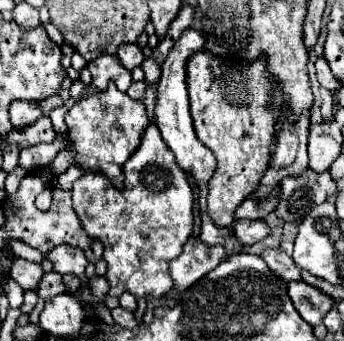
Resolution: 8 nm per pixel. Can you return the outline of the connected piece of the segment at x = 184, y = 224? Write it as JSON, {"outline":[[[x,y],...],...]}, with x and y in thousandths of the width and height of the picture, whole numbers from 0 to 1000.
{"outline":[[[445,355],[416,378],[410,425],[369,472],[369,525],[358,554],[334,554],[323,531],[294,501],[253,501],[212,537],[212,613],[235,642],[241,672],[259,695],[288,701],[305,718],[299,760],[311,765],[311,824],[323,836],[317,865],[346,871],[375,853],[392,871],[468,871],[503,842],[503,818],[491,806],[491,771],[515,760],[532,736],[532,718],[561,689],[561,554],[544,537],[538,507],[526,507],[509,460],[480,419],[468,413],[456,367]]]}

